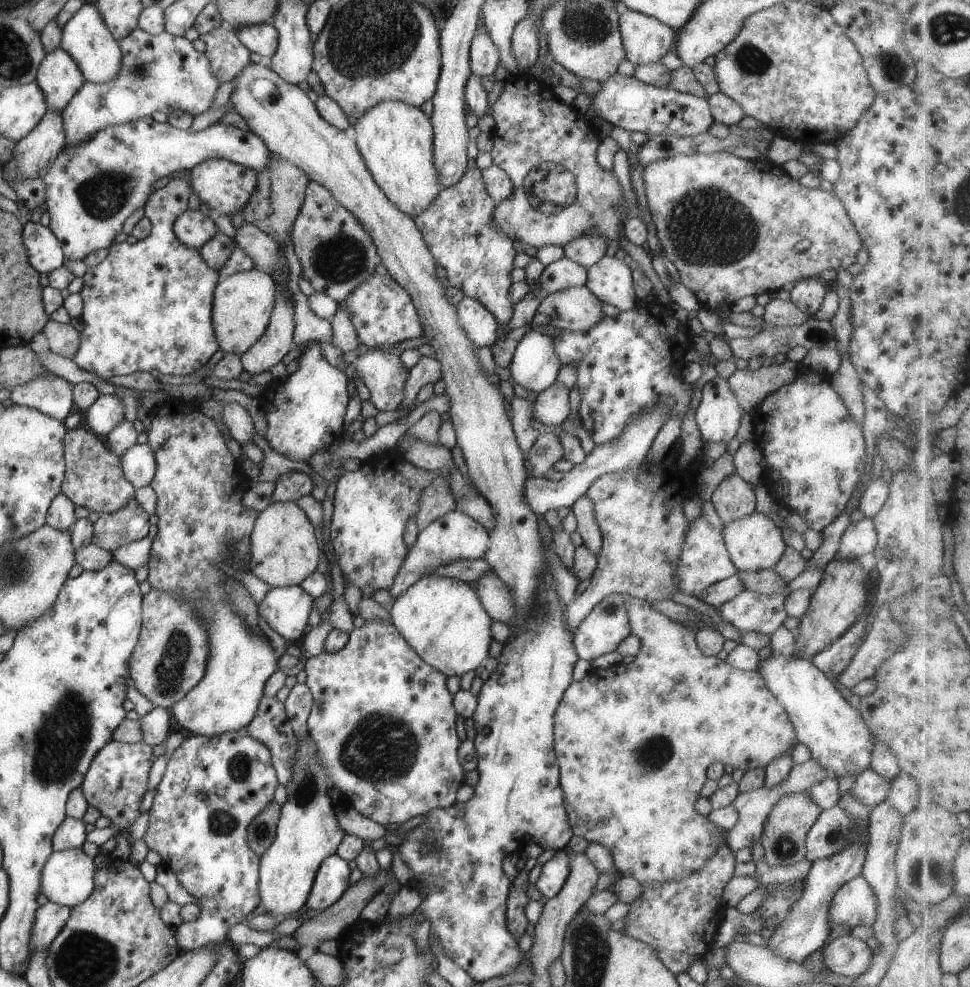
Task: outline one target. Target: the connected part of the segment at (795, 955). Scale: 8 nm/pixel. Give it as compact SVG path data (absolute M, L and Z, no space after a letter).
M859 832L859 838L853 838L853 844L845 846L843 852L831 854L831 856L821 858L821 860L811 864L809 873L802 880L799 898L791 904L789 914L775 928L771 937L768 938L765 948L769 948L773 954L781 956L783 960L799 963L802 963L805 956L821 948L831 931L827 912L829 912L833 894L839 889L839 886L842 886L853 876L858 876L861 872L868 842L867 836L866 832Z

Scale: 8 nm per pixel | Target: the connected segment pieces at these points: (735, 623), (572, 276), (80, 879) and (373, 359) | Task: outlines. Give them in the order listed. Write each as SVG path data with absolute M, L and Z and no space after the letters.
M743 590L739 594L735 594L733 599L729 599L723 602L721 606L717 606L716 610L720 621L733 626L739 634L747 634L749 632L771 636L775 630L779 630L779 626L782 625L783 620L786 618L783 610L785 598L786 596L783 596L783 594L769 596Z
M563 256L543 268L539 276L541 291L547 295L565 288L584 286L587 270Z
M81 847L54 851L39 872L39 893L58 906L76 906L93 891L95 868Z
M369 348L353 359L348 372L357 375L367 387L379 412L395 411L399 407L408 372L395 354Z

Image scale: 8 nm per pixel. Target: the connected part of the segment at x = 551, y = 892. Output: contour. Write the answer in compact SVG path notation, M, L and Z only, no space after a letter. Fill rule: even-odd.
M563 849L555 851L555 854L541 866L539 878L534 885L537 891L547 899L555 897L565 884L569 875L569 856Z

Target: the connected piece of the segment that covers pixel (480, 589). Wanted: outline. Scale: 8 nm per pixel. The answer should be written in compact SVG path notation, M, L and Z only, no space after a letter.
M488 571L477 578L474 587L481 607L489 619L505 623L505 625L509 624L509 620L515 614L515 608L513 608L513 598L507 586L503 586L503 582Z

